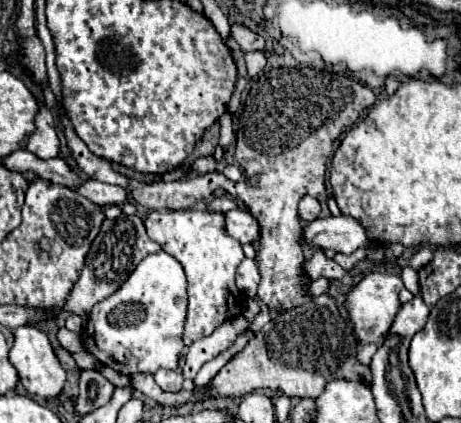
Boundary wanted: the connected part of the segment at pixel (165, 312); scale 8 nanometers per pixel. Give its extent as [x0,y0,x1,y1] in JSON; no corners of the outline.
[82,251,187,375]

